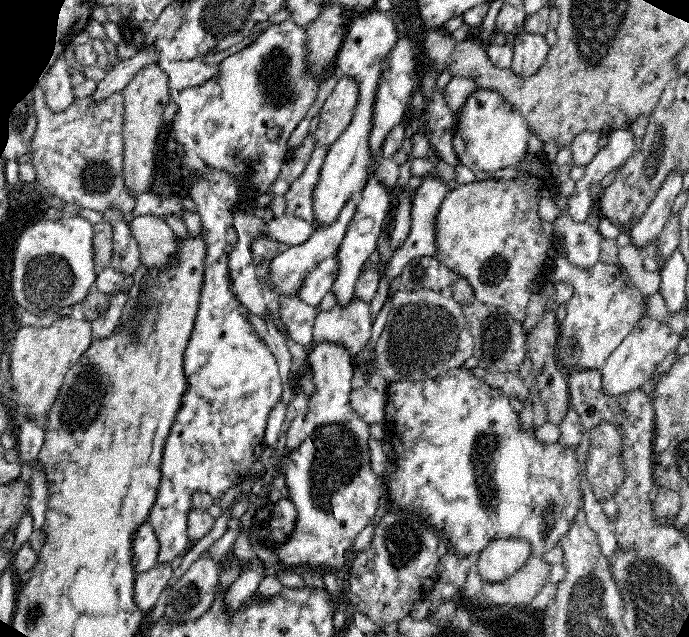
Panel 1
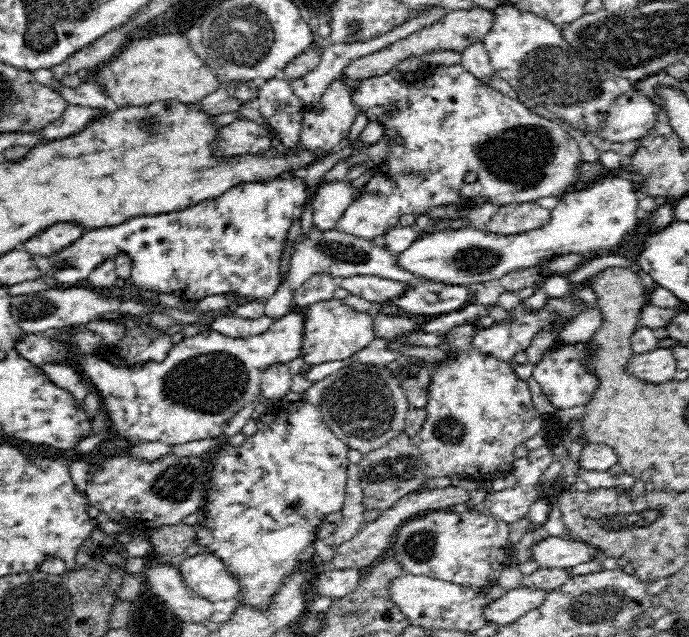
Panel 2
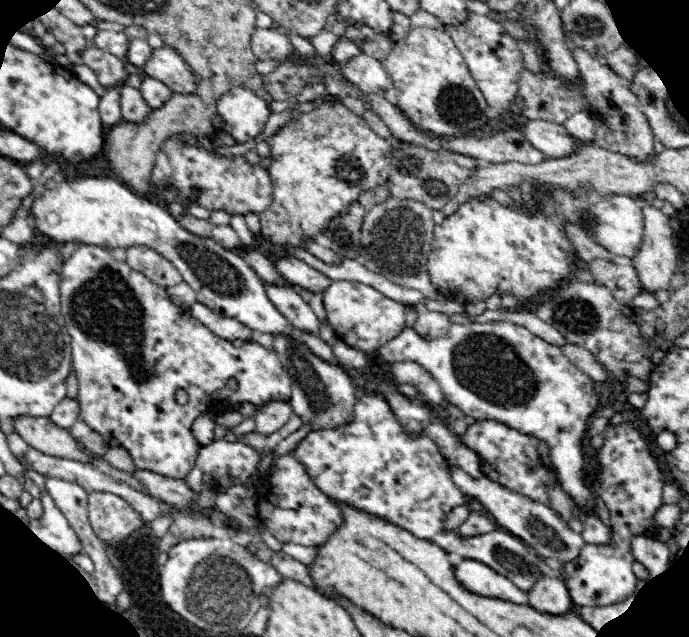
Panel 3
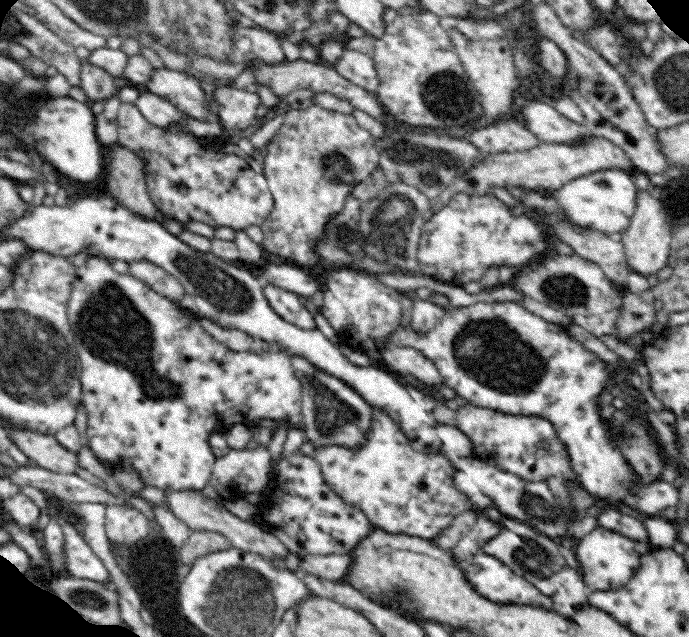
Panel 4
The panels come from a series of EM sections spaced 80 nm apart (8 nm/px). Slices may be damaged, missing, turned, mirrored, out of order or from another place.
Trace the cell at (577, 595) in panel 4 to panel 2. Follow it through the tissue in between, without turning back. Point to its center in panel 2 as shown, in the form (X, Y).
(17, 267)

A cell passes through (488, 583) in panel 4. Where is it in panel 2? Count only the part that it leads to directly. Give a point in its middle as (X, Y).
(59, 236)

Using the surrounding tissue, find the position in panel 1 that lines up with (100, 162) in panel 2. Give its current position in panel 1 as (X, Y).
(94, 467)

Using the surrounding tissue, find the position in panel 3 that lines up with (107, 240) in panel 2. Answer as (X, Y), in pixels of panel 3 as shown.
(457, 542)

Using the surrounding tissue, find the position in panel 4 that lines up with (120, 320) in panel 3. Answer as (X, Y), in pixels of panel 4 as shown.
(124, 337)

